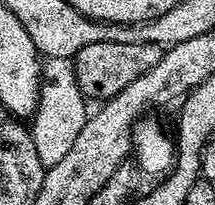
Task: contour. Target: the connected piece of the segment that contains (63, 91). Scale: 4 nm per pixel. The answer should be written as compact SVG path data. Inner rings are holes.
M51 59L44 63L41 70L46 82L39 89L38 106L31 118L30 130L37 156L43 166L48 168L60 162L70 151L81 128L89 117L87 102L77 86L75 65L72 59ZM47 81L49 82L47 86Z

